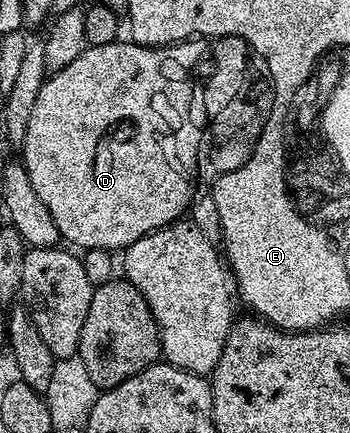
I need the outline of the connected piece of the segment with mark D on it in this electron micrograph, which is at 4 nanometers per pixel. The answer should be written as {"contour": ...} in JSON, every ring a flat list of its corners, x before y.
{"contour":[[237,36,193,38,182,40,178,44,166,44,162,48,133,44,131,39,118,38,113,44,85,48,82,54,78,54,78,58,74,58,74,62,70,62,62,70,51,73,45,79,44,85,38,90,38,99,34,102,34,110,30,110,30,122,24,131,22,163,30,174,30,186,34,186,34,194,42,198,42,206,50,210,50,218,54,220,59,235,64,240,68,239,69,245,77,244,72,246,80,250,123,250,138,242,138,238,165,228,167,224,173,224,189,211,194,199,192,183,198,180,196,159,200,144,206,139,206,129,218,114,218,110,222,110,222,106,241,95,240,87,244,84,244,55,249,55,249,52,248,45]]}

